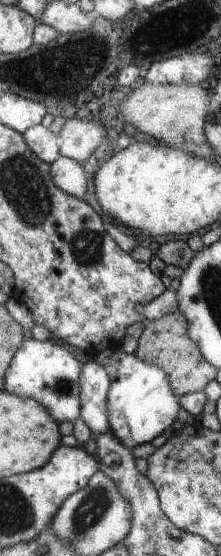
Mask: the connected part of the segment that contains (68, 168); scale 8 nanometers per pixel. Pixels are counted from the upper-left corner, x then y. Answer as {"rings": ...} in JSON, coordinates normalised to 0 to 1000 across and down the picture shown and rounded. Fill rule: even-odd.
{"rings":[[[271,279],[226,297],[226,313],[240,317],[244,335],[276,345],[357,358],[380,358],[394,351],[403,322],[353,290]]]}

